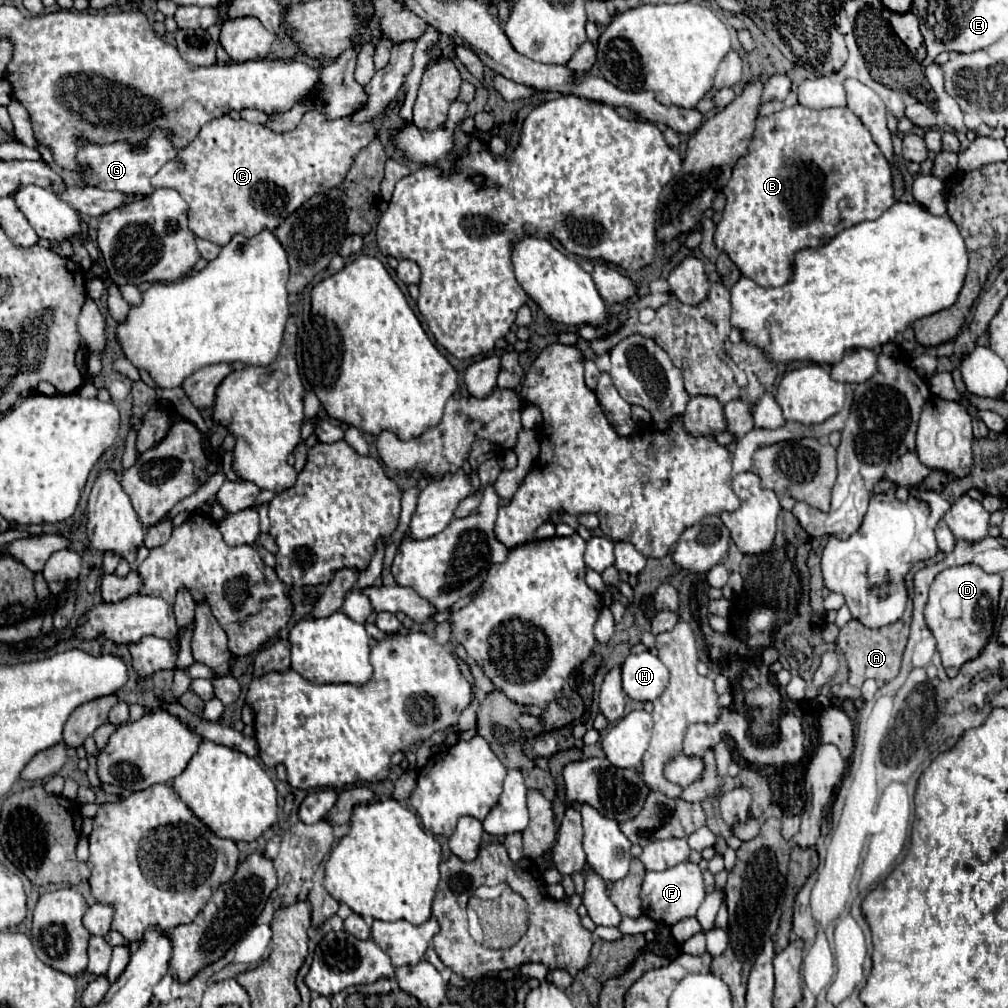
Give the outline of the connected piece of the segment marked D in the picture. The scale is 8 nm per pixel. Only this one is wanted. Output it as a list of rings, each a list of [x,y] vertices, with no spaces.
[[[977,565],[949,567],[935,577],[925,607],[925,623],[937,639],[937,651],[941,653],[941,661],[949,677],[955,677],[965,661],[977,659],[993,637],[999,593],[1001,577],[989,575]]]

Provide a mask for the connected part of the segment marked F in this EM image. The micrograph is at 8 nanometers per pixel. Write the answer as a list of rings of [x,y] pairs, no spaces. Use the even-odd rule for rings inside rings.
[[[685,861],[667,871],[659,871],[659,873],[647,871],[643,879],[641,899],[643,899],[643,913],[651,917],[653,921],[665,921],[667,925],[673,925],[685,917],[691,917],[697,913],[699,905],[705,899],[705,885],[703,885],[701,869],[693,865],[691,861]]]

